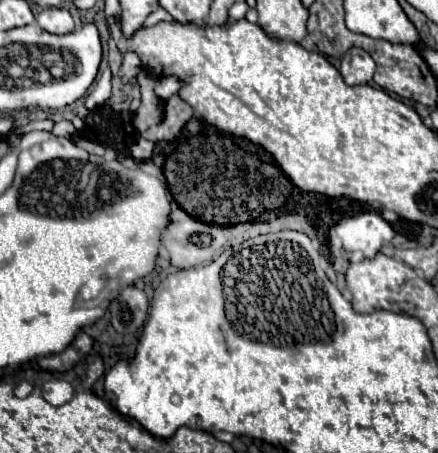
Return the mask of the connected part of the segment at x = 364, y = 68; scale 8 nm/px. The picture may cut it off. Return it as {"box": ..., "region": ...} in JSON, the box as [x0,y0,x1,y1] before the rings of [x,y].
{"box":[340,47,376,85],"region":[[[352,47],[342,55],[340,73],[348,85],[370,83],[374,69],[376,69],[374,59],[360,47]]]}

